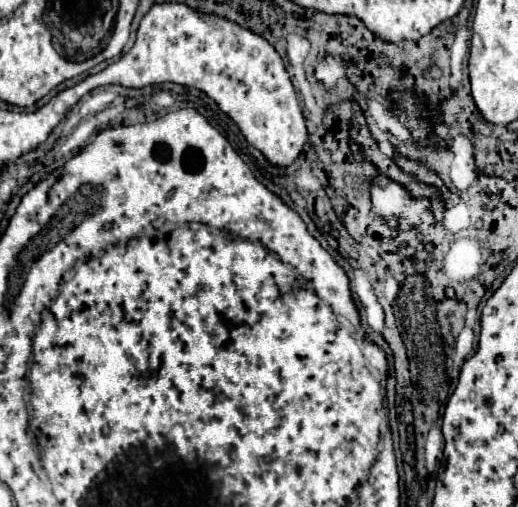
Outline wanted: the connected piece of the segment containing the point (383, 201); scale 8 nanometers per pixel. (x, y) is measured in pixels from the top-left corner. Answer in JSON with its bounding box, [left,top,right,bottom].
[372,178,436,230]

